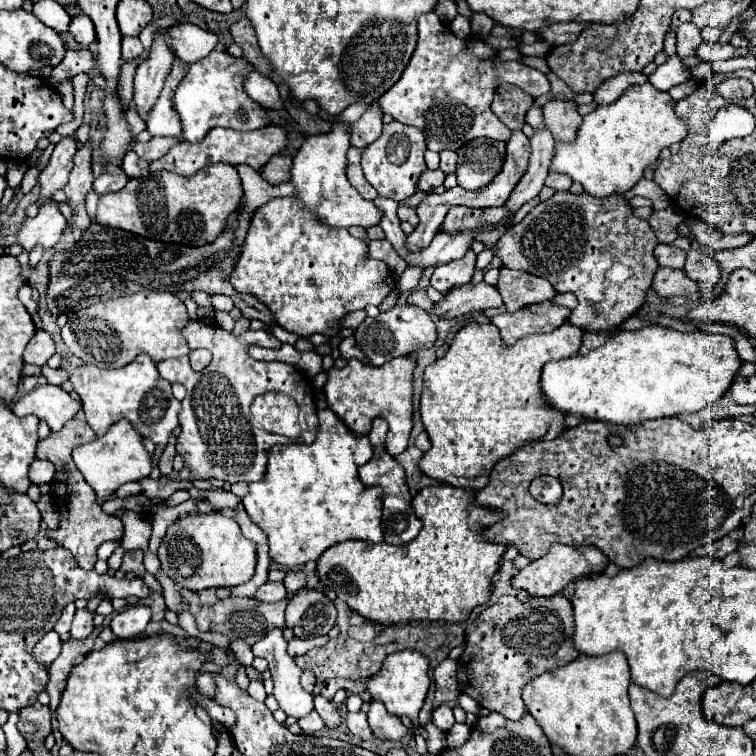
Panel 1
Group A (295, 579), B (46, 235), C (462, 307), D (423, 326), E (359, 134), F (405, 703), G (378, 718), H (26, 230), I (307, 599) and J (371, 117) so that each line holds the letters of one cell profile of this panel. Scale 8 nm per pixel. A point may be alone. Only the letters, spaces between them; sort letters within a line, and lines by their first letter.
A
B H
C
D
E J
F
G
I

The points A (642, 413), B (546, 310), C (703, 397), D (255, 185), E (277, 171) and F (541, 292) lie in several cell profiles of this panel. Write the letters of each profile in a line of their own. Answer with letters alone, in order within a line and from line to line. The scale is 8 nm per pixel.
A C
B
D
E
F

